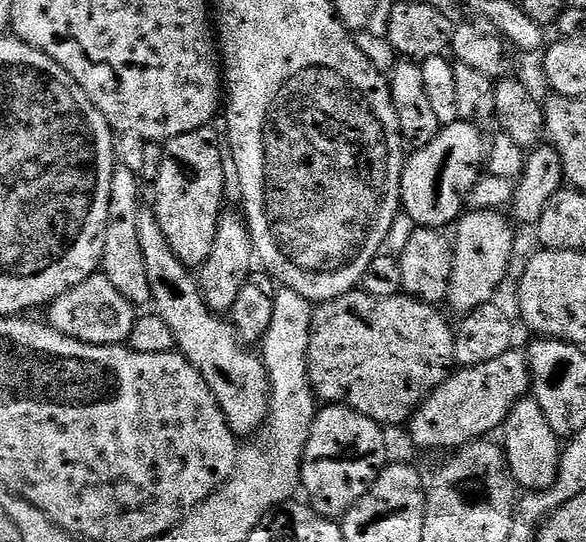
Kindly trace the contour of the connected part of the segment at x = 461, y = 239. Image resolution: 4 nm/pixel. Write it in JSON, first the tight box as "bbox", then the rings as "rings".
{"bbox":[446,210,516,316],"rings":[[[470,210],[463,213],[453,230],[452,280],[446,302],[458,316],[465,316],[493,302],[501,282],[511,273],[510,262],[515,261],[513,240],[516,230],[511,219],[496,210]]]}

